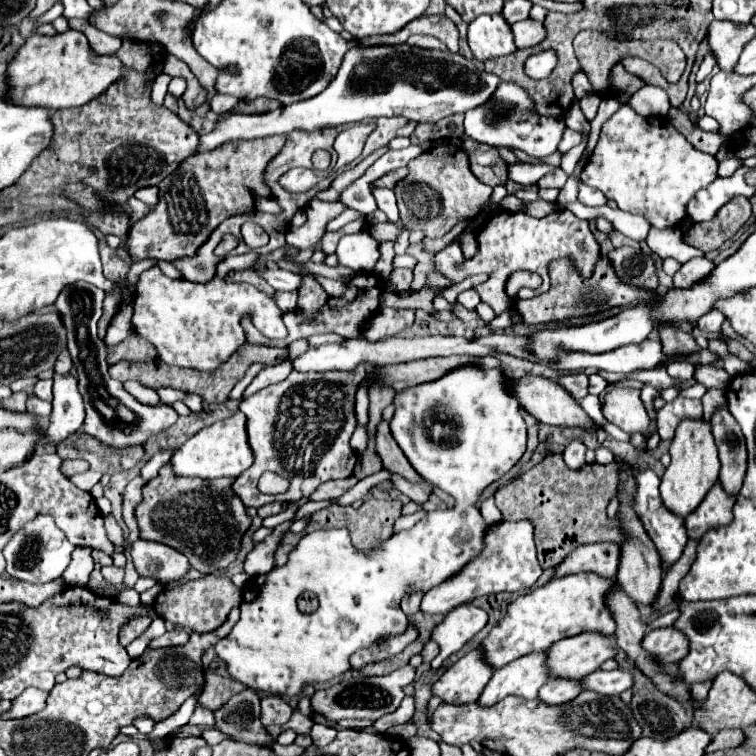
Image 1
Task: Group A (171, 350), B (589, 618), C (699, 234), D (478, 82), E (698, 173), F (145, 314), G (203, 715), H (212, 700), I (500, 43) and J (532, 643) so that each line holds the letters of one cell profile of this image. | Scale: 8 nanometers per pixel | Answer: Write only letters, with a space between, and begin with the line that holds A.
A F
B J
C
D
E
G
H
I

